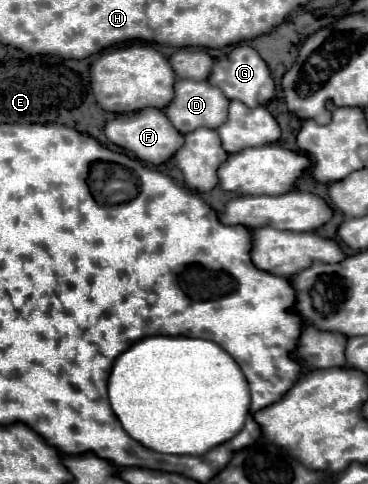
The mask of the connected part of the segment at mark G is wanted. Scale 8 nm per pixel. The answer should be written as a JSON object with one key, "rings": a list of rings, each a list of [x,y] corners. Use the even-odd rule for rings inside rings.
{"rings":[[[244,45],[244,47],[236,47],[232,49],[228,55],[220,57],[214,61],[212,65],[212,71],[210,71],[210,77],[208,77],[208,83],[218,87],[228,99],[238,99],[242,101],[244,105],[248,107],[258,107],[258,105],[264,105],[268,103],[272,97],[274,97],[274,81],[270,77],[270,71],[268,71],[268,65],[260,59],[260,55]]]}

